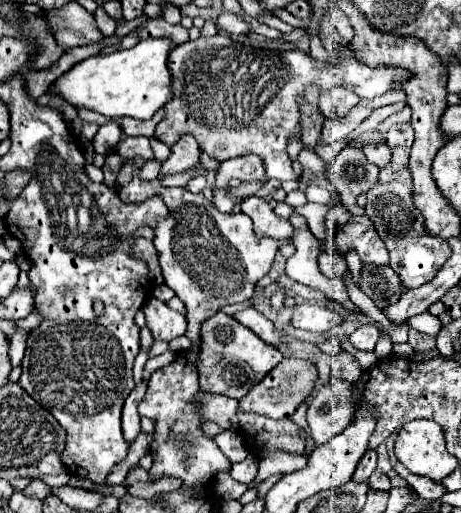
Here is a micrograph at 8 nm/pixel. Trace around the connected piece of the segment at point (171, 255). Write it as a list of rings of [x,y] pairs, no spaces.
[[[141,166],[133,168],[131,182],[121,186],[117,194],[123,202],[143,202],[159,196],[167,204],[169,216],[157,220],[157,226],[153,228],[153,244],[159,254],[165,284],[187,306],[187,336],[197,342],[201,322],[213,316],[223,304],[249,300],[257,280],[269,272],[279,248],[283,244],[293,244],[293,238],[287,238],[285,242],[257,238],[247,214],[221,214],[203,194],[193,194],[187,188],[165,188],[159,178],[141,180]]]

